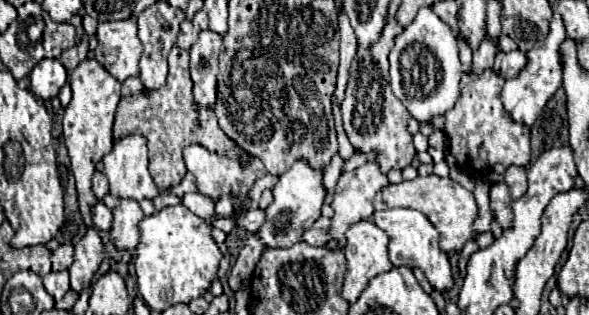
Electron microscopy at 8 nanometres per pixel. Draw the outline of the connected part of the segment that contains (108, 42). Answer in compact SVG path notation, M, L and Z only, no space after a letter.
M120 20L120 22L104 22L96 32L96 48L94 58L120 82L130 76L138 76L142 42L136 36L138 26L136 20Z

